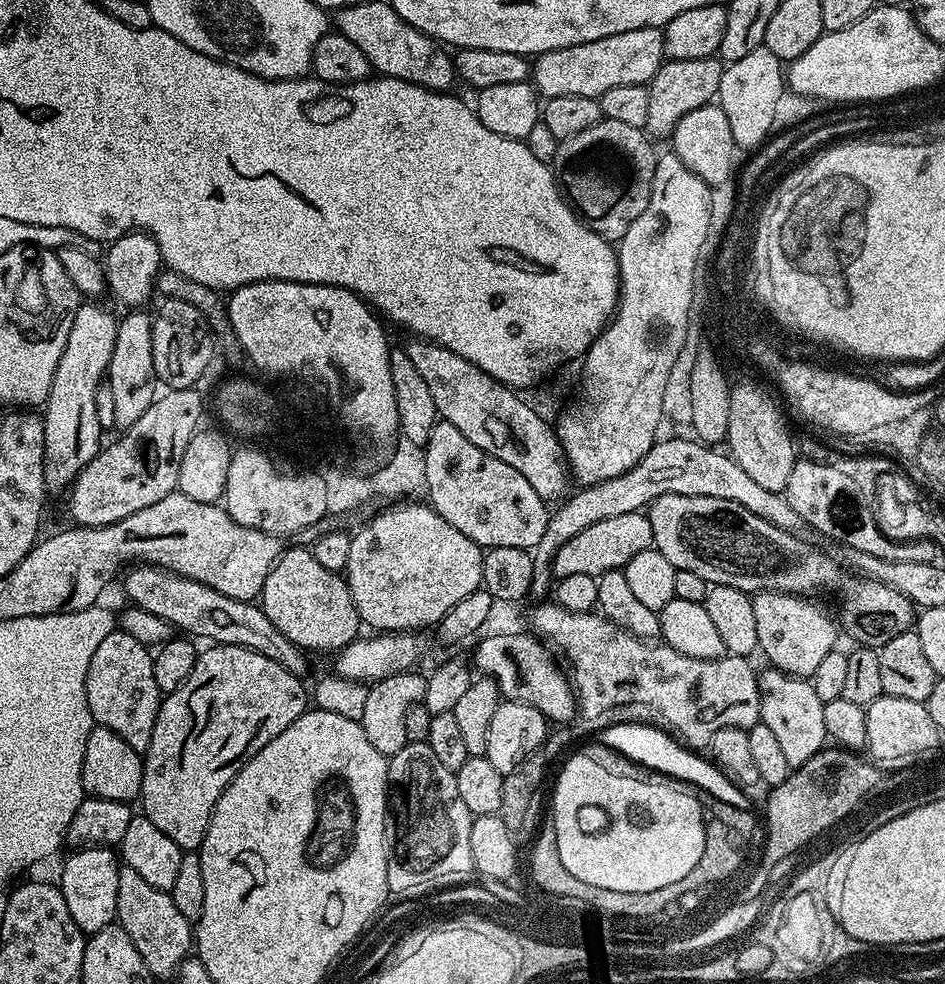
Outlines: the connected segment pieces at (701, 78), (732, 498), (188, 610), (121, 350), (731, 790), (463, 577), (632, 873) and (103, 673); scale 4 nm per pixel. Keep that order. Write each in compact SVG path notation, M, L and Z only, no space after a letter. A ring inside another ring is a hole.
M716 56L692 58L690 60L668 60L660 65L654 78L647 85L648 105L644 128L652 136L671 137L676 123L690 110L711 104L716 100L716 91L722 82L725 65Z
M657 440L649 452L635 464L629 472L613 480L601 484L584 486L580 493L569 495L559 505L557 512L553 511L548 518L546 534L536 543L532 552L534 570L544 574L552 567L552 559L556 551L570 538L580 531L586 530L594 522L605 520L618 514L630 514L647 509L652 501L666 494L690 494L702 498L726 498L729 502L738 502L738 506L746 506L750 514L758 514L758 518L766 518L774 526L787 532L797 534L805 531L806 525L798 514L794 514L794 506L784 496L783 492L766 490L766 486L758 486L742 466L727 451L721 452L712 446L705 446L701 441L691 440Z
M132 566L127 572L124 592L129 596L128 600L143 611L164 618L173 629L181 628L184 631L181 633L189 637L201 636L202 639L208 640L204 642L249 648L278 662L295 676L307 677L309 657L297 648L294 642L290 642L290 638L286 638L286 634L282 634L282 630L278 630L274 622L270 622L270 618L266 618L264 609L259 603L234 600L224 594L218 594L216 590L208 588L205 584L195 584L184 576L167 572L165 568Z
M128 310L125 316L119 317L114 338L114 354L110 354L106 382L114 393L113 425L120 430L126 430L150 410L153 400L158 395L154 383L156 371L152 357L152 316L144 310Z
M619 722L609 724L601 729L599 741L603 746L610 748L639 766L644 766L669 779L681 782L684 780L706 793L711 799L726 802L738 809L750 810L752 804L749 796L735 781L729 779L720 768L718 768L707 757L700 757L693 749L687 748L681 741L665 732L664 729L655 728L650 724L640 722Z
M396 502L393 508L388 508L385 512L380 512L365 528L360 528L351 537L350 552L348 564L346 567L346 579L348 589L352 595L352 601L356 607L356 612L360 615L361 621L365 625L368 624L369 629L381 632L407 632L409 634L419 633L419 628L428 628L439 625L443 621L444 615L454 606L458 606L458 602L462 602L462 598L466 598L466 594L470 594L475 588L481 587L484 582L484 552L480 545L476 544L470 538L466 538L466 534L462 534L462 530L454 530L454 526L450 526L450 522L446 522L446 518L442 518L427 503L424 504L402 504L406 502Z
M564 760L559 768L564 780L552 790L550 827L556 836L558 858L574 878L582 878L582 882L590 886L602 886L602 890L649 892L670 886L670 882L678 882L690 874L703 852L704 804L700 805L688 792L679 792L679 787L672 782L666 788L638 786L608 772L600 772L590 762L570 764Z
M119 630L102 638L94 658L90 658L90 670L86 674L86 698L92 719L99 727L114 730L130 747L147 749L162 693L154 682L153 653L142 643Z

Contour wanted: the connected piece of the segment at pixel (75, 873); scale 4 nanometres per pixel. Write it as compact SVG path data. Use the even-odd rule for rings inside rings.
M108 846L76 848L73 853L60 872L58 887L62 898L66 898L66 910L70 910L70 918L74 918L81 932L91 934L116 920L118 874L122 864L117 853Z

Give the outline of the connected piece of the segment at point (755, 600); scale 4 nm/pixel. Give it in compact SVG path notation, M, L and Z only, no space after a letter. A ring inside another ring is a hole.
M788 592L755 593L752 596L752 617L757 649L761 653L764 651L767 663L779 672L810 678L822 658L837 647L837 625L832 625L805 597L792 596Z

